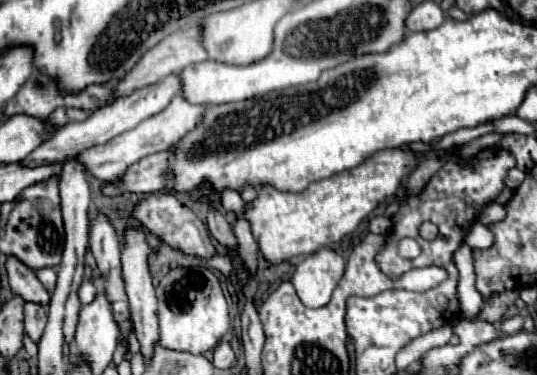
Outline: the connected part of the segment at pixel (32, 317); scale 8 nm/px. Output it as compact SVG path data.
M25 303L25 333L37 343L43 335L47 323L47 313L45 307L35 305L35 303Z

